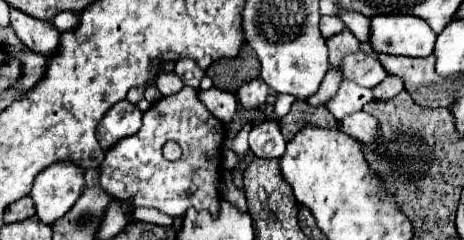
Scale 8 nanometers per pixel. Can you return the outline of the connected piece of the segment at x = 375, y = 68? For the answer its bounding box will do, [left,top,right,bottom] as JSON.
[342,53,388,87]

